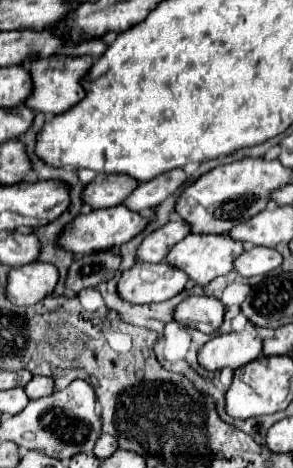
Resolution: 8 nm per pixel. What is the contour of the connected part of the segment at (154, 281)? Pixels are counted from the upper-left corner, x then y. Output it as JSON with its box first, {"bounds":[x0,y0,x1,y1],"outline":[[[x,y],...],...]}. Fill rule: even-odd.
{"bounds":[117,262,189,304],"outline":[[[137,262],[133,268],[125,270],[117,282],[119,298],[131,304],[151,304],[151,302],[165,302],[177,296],[189,276],[185,272],[175,270],[173,266],[161,264],[143,264]]]}

